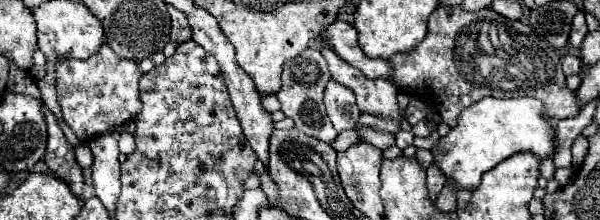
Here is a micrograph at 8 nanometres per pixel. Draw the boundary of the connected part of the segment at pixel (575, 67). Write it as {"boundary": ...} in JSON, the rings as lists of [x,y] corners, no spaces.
{"boundary":[[[563,56],[561,58],[561,64],[563,64],[565,76],[573,76],[573,74],[579,74],[581,72],[581,60],[575,58],[575,56]]]}

